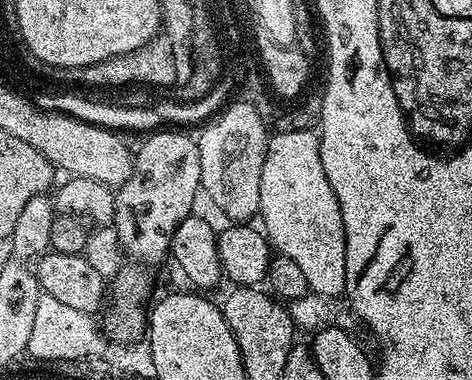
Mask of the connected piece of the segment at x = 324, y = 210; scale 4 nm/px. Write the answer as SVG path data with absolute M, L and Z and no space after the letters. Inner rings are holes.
M315 131L277 132L269 137L259 186L259 208L261 225L269 243L279 255L293 259L301 267L309 289L326 297L341 297L345 288L346 266L341 207L322 167L320 138Z

